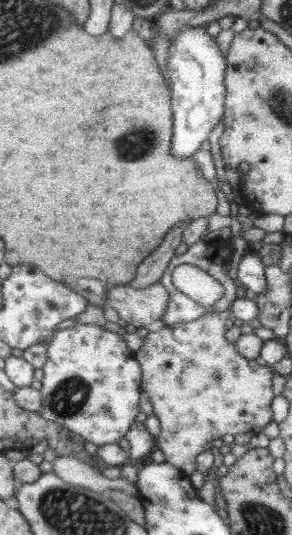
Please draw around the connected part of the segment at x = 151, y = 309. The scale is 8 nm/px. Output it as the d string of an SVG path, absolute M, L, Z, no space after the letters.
M160 282L147 288L116 284L107 292L106 304L118 312L121 320L138 329L162 320L169 297L167 289Z

